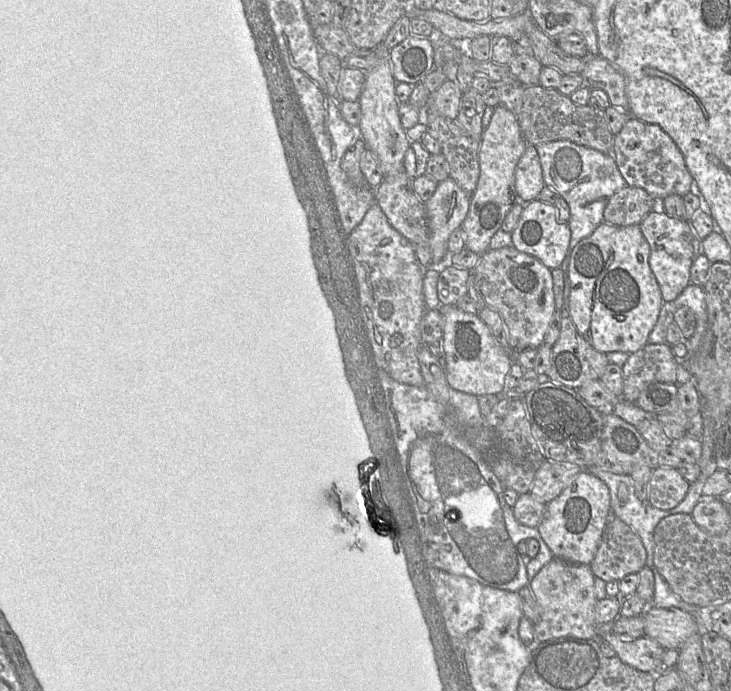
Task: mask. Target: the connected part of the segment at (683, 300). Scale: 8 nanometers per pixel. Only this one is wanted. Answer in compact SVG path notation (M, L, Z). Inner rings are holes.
M690 283L673 303L665 306L665 309L668 310L667 317L669 317L669 323L674 322L673 314L681 307L690 308L696 317L695 333L691 338L685 339L685 347L687 349L687 358L685 361L688 362L696 353L708 327L706 300L703 288Z

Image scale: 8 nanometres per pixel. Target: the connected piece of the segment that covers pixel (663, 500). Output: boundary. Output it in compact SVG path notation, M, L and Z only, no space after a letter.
M660 467L652 470L647 502L656 509L673 509L686 497L689 488L677 469Z

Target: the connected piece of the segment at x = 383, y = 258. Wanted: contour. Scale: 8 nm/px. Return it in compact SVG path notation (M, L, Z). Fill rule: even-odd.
M374 203L361 223L350 233L349 246L359 283L364 320L377 366L400 383L423 386L418 350L422 345L421 320L427 310L423 294L425 268L416 258L414 245L391 225L383 210Z

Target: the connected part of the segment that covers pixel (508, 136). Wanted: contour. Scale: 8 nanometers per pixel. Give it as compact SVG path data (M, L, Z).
M503 105L496 106L491 121L481 136L479 148L480 175L476 189L470 198L468 214L461 225L461 229L464 232L465 248L472 252L479 255L485 253L489 248L491 238L501 229L507 213L512 209L514 204L521 203L515 189L515 169L527 146L528 142L522 135L516 115Z

